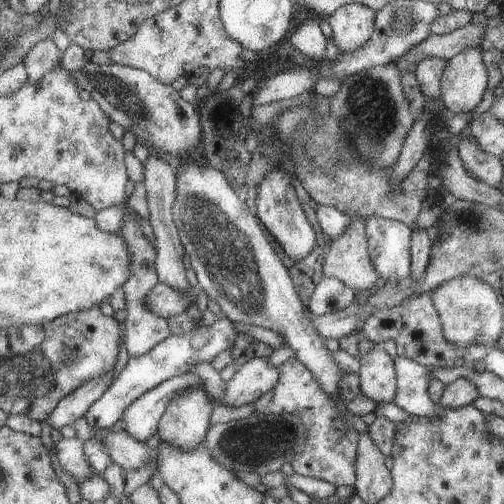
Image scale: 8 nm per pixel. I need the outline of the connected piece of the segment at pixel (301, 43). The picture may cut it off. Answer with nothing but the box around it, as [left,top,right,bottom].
[288,16,328,65]

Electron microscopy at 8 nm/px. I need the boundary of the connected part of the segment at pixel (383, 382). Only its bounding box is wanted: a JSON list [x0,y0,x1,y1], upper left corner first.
[360,346,399,404]

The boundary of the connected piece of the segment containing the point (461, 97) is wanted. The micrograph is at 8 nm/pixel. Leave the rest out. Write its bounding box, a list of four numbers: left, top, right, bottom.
[440,46,490,115]

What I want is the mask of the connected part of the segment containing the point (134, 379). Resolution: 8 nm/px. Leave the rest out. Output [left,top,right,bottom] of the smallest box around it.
[85,317,239,430]

